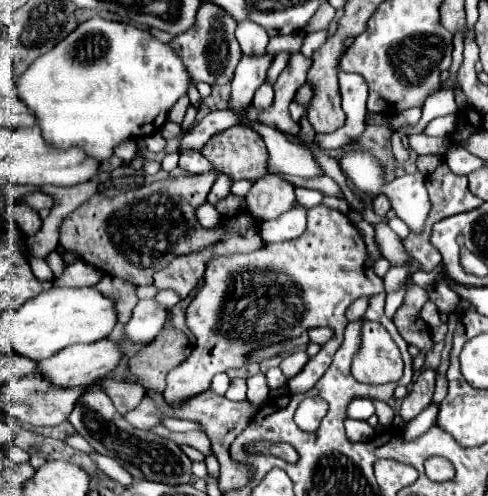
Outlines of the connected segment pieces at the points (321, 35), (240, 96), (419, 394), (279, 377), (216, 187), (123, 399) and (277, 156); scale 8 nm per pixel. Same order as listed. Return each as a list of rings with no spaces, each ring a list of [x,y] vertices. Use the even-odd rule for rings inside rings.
[[[319,30],[319,32],[307,34],[307,38],[305,38],[305,42],[303,42],[301,52],[303,52],[305,56],[313,56],[313,52],[315,52],[315,50],[319,50],[319,48],[325,44],[325,40],[327,40],[327,38],[329,38],[327,30]]]
[[[269,52],[241,56],[237,70],[235,70],[235,78],[231,82],[231,88],[233,88],[231,106],[237,114],[243,114],[245,106],[253,100],[255,90],[265,82],[265,76],[267,76],[267,70],[269,70],[273,58],[275,56]]]
[[[424,369],[419,374],[419,378],[415,380],[411,392],[407,394],[407,398],[403,400],[403,406],[401,406],[401,416],[407,422],[413,420],[419,412],[423,412],[431,404],[435,389],[435,376],[435,369]]]
[[[277,366],[275,368],[269,368],[265,374],[267,374],[267,380],[269,380],[269,388],[271,390],[279,388],[285,382],[285,376],[281,374],[281,368],[277,368]]]
[[[221,174],[221,176],[217,178],[217,182],[213,184],[213,188],[211,188],[211,192],[209,192],[209,196],[207,196],[207,202],[217,204],[217,202],[219,202],[221,198],[225,198],[229,192],[231,192],[231,176]]]
[[[103,378],[101,386],[107,392],[107,396],[111,398],[117,412],[121,412],[121,414],[127,414],[129,410],[137,408],[145,396],[145,388],[141,388],[141,384],[133,384],[133,382],[125,382],[125,380]]]
[[[249,124],[261,132],[269,150],[267,174],[289,174],[301,178],[319,178],[323,170],[315,160],[313,152],[303,144],[293,144],[285,134],[275,128],[265,128],[265,124]]]

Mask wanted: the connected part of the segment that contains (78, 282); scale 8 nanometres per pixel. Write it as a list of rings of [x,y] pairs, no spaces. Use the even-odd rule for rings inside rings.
[[[79,260],[65,268],[63,276],[57,278],[55,286],[95,286],[103,278],[103,272],[85,260]]]

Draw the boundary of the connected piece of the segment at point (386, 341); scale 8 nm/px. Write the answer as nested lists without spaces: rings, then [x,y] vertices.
[[[363,322],[361,346],[353,356],[351,374],[357,382],[387,384],[397,382],[403,374],[401,354],[389,332],[377,322]]]

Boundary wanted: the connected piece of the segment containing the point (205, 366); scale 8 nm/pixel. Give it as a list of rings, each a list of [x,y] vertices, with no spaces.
[[[315,206],[307,210],[307,228],[305,232],[291,242],[279,242],[279,244],[267,244],[261,250],[249,252],[249,254],[237,254],[237,256],[213,256],[207,262],[205,270],[205,282],[199,288],[197,296],[189,302],[185,318],[187,328],[195,336],[195,348],[191,356],[173,368],[167,374],[167,388],[163,392],[165,400],[169,404],[179,404],[181,400],[201,394],[211,388],[211,380],[219,372],[227,372],[229,368],[241,368],[249,364],[251,352],[285,342],[291,338],[301,336],[309,328],[331,328],[333,338],[321,346],[319,354],[313,356],[301,374],[297,374],[289,382],[289,392],[307,392],[321,376],[323,370],[333,360],[333,354],[343,344],[343,332],[349,324],[345,312],[357,298],[370,297],[371,294],[385,292],[383,280],[373,272],[373,262],[367,256],[367,248],[363,242],[363,236],[353,226],[351,218],[347,214],[341,214],[337,210],[331,210],[327,206]]]

